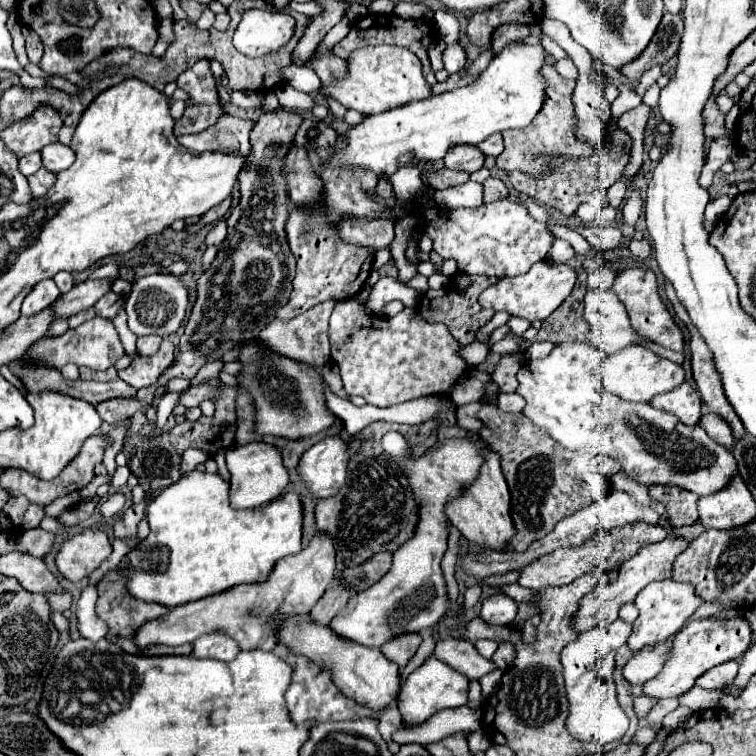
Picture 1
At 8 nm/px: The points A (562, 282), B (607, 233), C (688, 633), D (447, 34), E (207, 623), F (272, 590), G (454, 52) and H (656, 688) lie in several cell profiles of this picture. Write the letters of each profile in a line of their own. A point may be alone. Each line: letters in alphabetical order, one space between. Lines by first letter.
A
B
C H
D
E F
G

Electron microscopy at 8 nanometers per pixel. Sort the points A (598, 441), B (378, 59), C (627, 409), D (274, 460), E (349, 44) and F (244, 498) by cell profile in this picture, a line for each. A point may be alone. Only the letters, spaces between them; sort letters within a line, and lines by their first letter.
A C
B
D F
E

